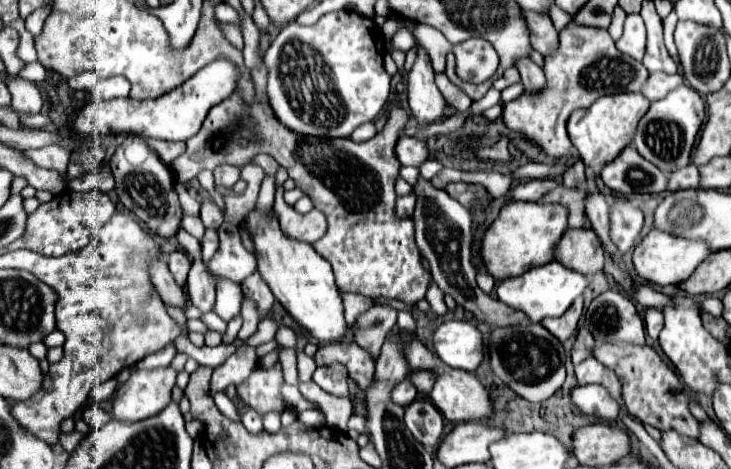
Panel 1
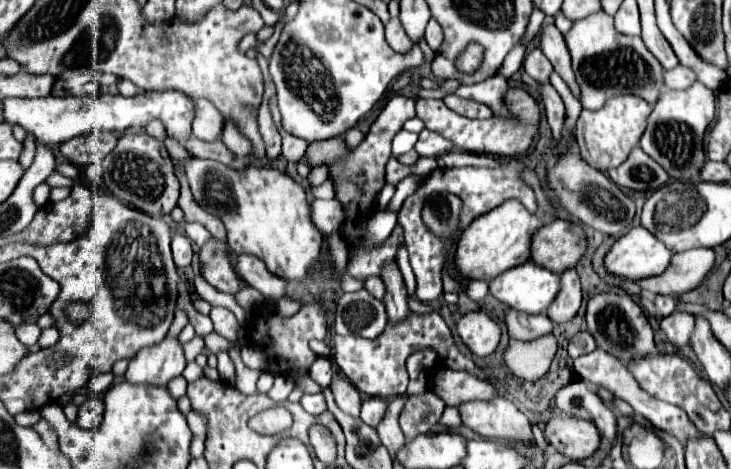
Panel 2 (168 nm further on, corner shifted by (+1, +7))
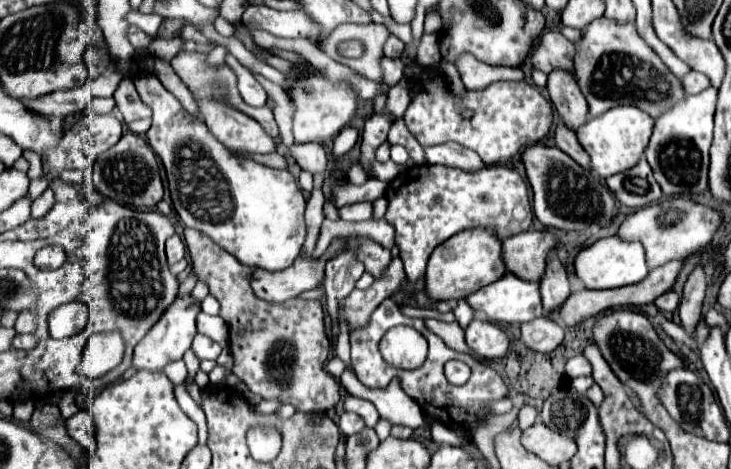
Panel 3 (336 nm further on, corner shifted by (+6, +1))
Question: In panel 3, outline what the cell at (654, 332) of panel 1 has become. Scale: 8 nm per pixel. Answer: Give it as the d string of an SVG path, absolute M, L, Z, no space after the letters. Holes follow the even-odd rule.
M669 291L669 293L661 295L661 297L655 301L655 305L659 307L661 313L665 313L665 315L673 315L673 313L677 311L677 307L679 307L679 297L677 297L675 291Z

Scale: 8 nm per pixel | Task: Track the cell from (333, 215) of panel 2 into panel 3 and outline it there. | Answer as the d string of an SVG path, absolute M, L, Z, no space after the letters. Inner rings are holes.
M369 201L363 203L353 203L353 205L345 205L339 209L339 217L343 221L365 221L373 215L373 205Z

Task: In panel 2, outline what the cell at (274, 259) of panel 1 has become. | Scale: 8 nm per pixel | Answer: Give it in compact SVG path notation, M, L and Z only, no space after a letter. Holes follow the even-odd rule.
M192 157L182 169L194 201L224 223L228 245L234 253L256 255L274 275L308 283L308 271L320 259L322 233L310 219L310 201L300 183L274 167L258 167L254 163L238 171L220 161Z

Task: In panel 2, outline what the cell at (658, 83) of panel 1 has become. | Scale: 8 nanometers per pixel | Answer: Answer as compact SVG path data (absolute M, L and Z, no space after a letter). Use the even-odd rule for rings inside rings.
M678 65L672 71L664 73L664 81L666 81L666 87L670 89L688 89L690 85L696 83L696 75L692 69Z

